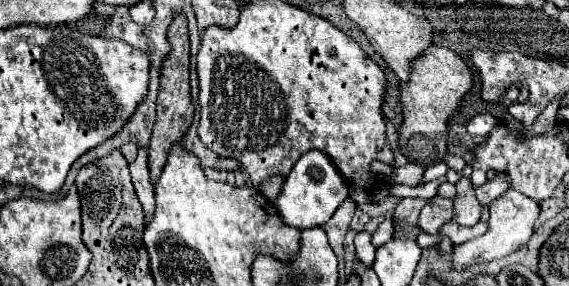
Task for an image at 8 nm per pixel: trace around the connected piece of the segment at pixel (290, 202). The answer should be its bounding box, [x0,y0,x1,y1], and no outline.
[275,150,349,228]

